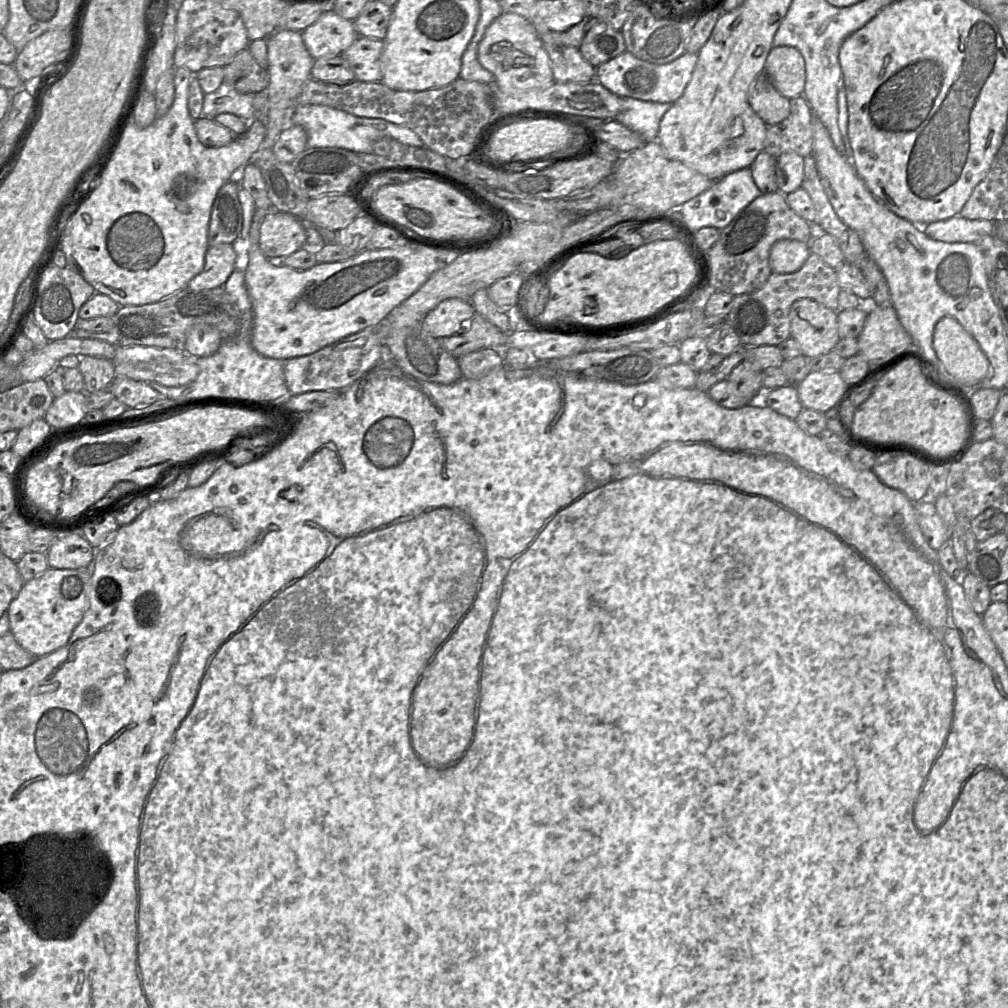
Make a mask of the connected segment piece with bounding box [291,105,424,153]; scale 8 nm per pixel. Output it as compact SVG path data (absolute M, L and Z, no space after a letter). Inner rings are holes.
M297 105L291 118L291 125L301 126L305 130L307 133L307 148L336 147L354 153L372 153L373 144L384 137L391 137L409 146L424 146L418 135L409 128L396 125L384 119L358 117L324 105Z

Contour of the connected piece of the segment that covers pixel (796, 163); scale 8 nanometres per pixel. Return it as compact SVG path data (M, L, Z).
M787 152L776 157L778 190L787 195L801 187L804 178L804 157Z

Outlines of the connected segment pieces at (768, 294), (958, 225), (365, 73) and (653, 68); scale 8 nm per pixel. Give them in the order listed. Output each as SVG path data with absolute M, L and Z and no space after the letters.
M811 252L798 271L787 274L772 272L762 287L734 296L726 323L735 330L744 347L778 346L790 338L789 312L793 302L800 298L810 298L838 311L838 296L841 290L837 271L828 266L819 255Z
M956 215L925 225L924 233L942 242L976 242L985 235L994 235L994 226L995 222L989 220L972 220Z
M359 36L341 55L351 67L355 80L381 82L380 57L384 48L383 40Z
M628 51L601 64L596 68L596 81L618 97L628 97L641 101L674 103L688 85L695 65L697 53L685 52L666 64L653 64L638 59Z

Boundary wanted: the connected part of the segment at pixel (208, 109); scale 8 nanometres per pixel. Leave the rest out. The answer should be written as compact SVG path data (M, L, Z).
M223 82L216 91L204 95L201 118L214 119L221 113L230 113L250 122L255 119L252 94L238 92Z

